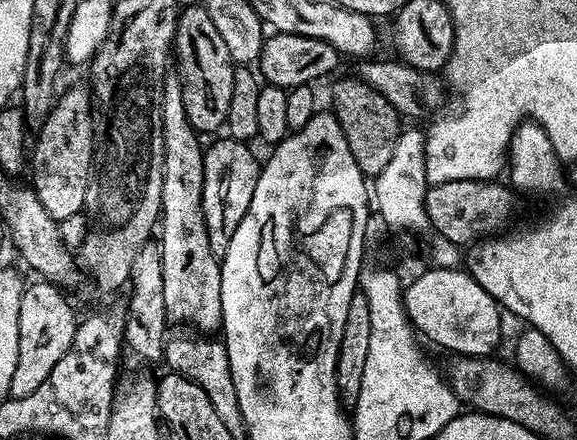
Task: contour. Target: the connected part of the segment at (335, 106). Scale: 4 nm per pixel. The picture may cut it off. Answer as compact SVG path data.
M355 77L340 79L330 93L332 112L342 127L350 146L350 153L359 170L366 177L375 177L383 171L394 153L395 143L402 130L402 119L394 107L390 106L378 91Z

